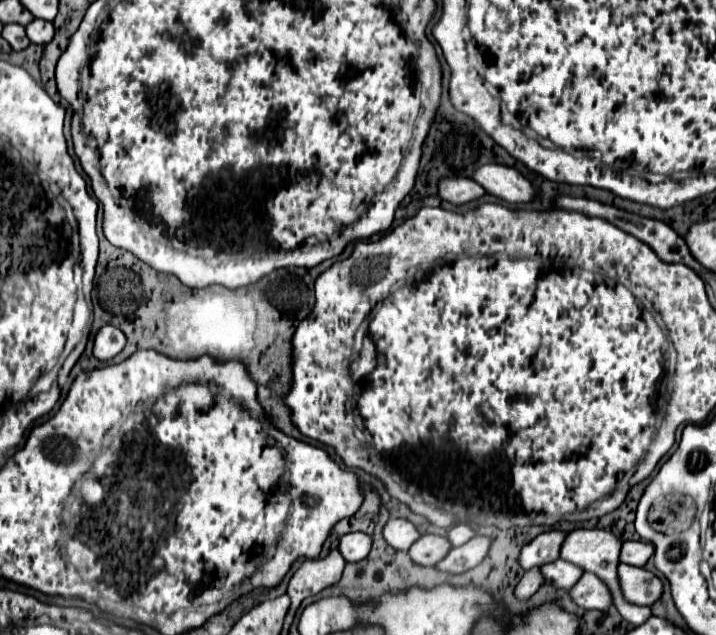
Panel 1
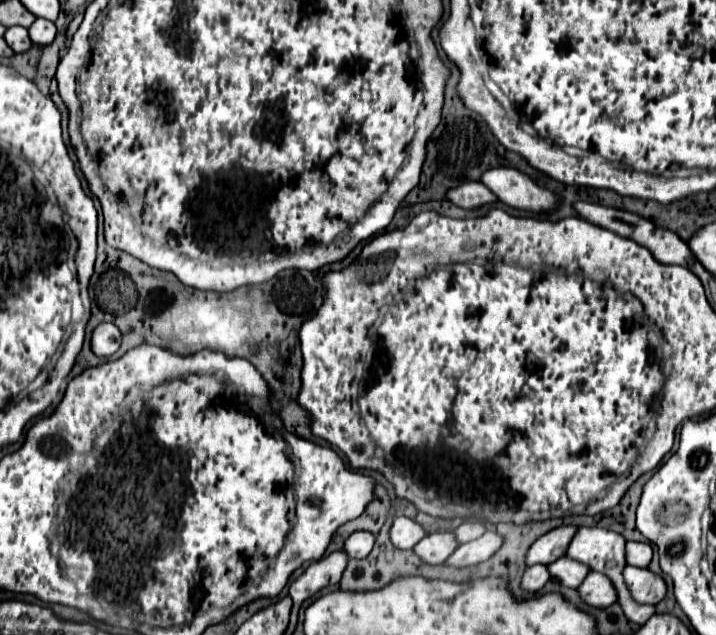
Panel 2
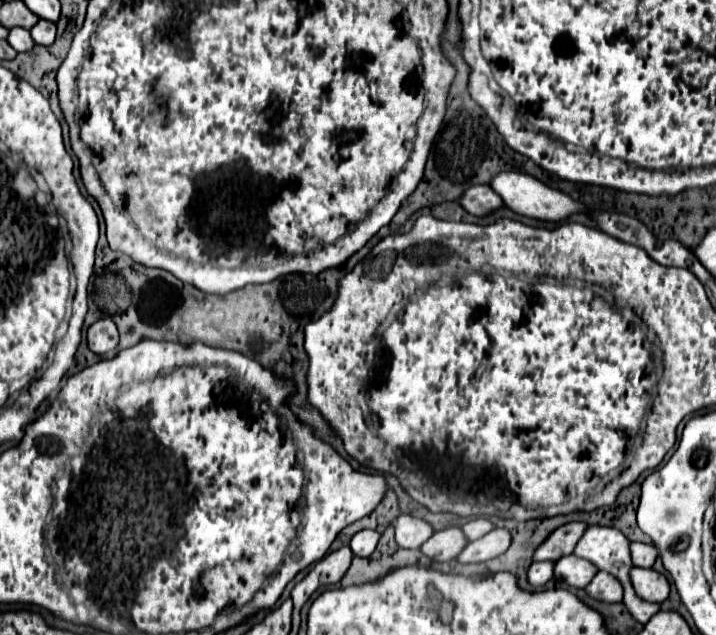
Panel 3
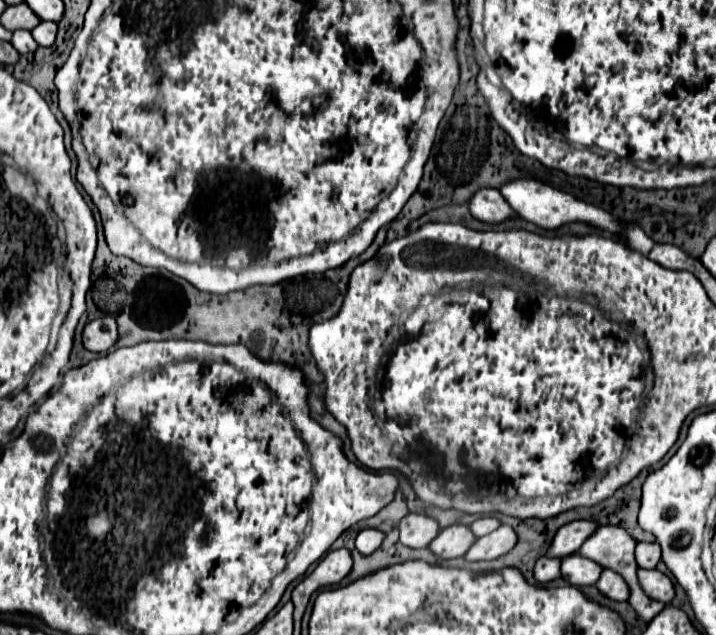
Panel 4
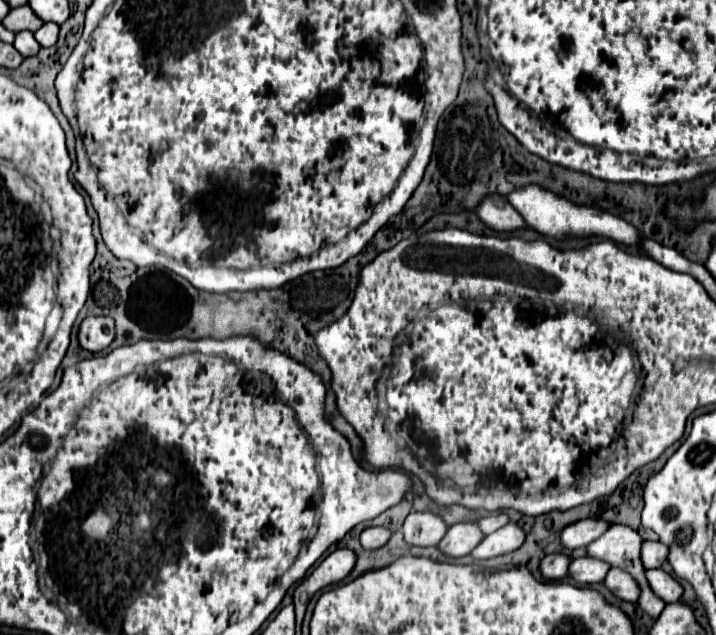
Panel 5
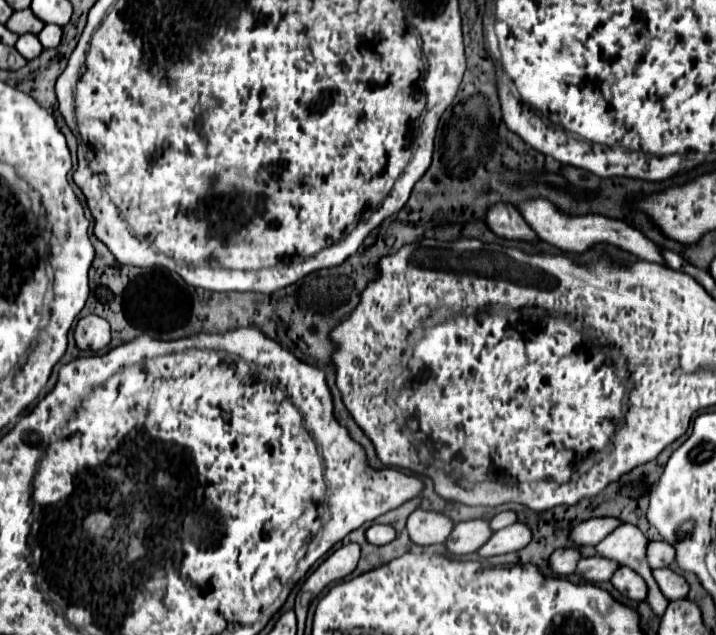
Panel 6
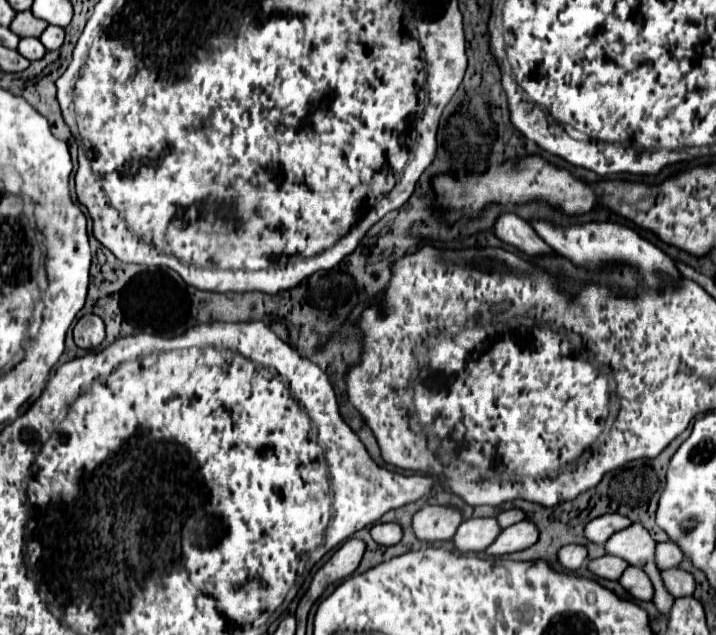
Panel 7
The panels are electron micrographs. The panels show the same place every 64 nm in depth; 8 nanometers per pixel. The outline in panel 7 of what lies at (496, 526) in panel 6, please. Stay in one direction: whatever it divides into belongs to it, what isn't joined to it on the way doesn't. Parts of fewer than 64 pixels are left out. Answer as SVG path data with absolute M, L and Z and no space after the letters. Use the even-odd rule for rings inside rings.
M512 508L512 510L500 512L500 514L496 516L496 520L498 520L500 528L508 528L508 526L512 526L512 524L516 524L516 522L524 520L524 512L522 512L522 510L518 510L518 508Z

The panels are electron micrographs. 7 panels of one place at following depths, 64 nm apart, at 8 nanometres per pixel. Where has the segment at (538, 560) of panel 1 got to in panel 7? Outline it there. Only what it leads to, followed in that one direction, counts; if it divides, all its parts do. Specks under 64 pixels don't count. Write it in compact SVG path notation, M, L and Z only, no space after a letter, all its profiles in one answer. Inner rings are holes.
M620 514L600 516L584 526L584 538L594 544L604 544L604 540L608 540L614 532L626 528L628 524L632 524L632 522Z

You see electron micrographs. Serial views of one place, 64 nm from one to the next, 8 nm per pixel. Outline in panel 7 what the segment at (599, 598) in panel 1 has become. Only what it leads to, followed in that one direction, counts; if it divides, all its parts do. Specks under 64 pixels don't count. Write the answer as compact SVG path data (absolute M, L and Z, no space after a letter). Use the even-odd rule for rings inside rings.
M628 566L622 576L618 578L618 582L622 584L624 590L628 590L636 600L652 600L652 584L648 580L648 576L634 566Z

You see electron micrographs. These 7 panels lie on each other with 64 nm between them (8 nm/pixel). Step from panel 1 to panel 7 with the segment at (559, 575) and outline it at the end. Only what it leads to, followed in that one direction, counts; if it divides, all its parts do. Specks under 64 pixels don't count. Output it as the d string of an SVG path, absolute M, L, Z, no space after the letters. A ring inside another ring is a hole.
M602 556L602 558L596 558L596 560L590 560L586 564L586 568L598 576L598 578L604 578L604 580L618 580L618 576L624 572L628 564L616 556Z

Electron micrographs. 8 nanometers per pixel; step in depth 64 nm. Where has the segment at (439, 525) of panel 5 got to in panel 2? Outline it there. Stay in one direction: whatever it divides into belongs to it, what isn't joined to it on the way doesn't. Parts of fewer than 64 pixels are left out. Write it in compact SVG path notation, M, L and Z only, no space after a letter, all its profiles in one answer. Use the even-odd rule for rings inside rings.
M398 516L394 518L394 524L390 528L390 540L396 548L400 550L410 550L414 548L414 544L418 544L422 538L426 536L426 532L422 530L420 524L416 524L414 520L406 518L406 516Z

